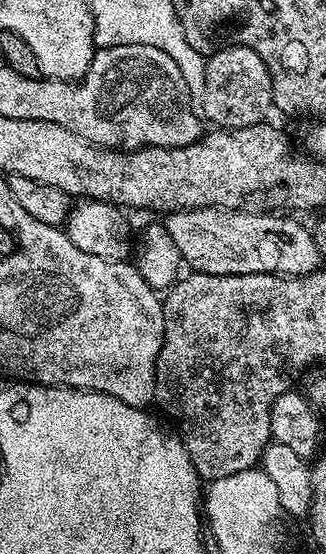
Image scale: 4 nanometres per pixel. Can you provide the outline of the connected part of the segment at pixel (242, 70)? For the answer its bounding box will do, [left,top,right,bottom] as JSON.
[202,46,273,129]

